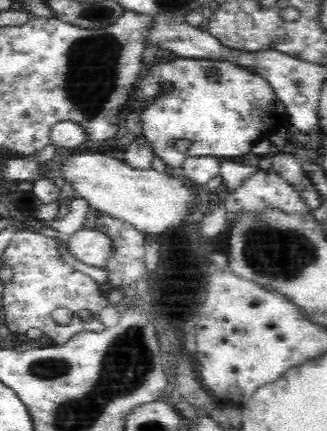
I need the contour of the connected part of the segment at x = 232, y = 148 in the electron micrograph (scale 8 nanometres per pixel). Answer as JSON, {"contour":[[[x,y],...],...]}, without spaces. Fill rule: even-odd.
{"contour":[[[226,59],[176,60],[174,64],[155,65],[148,70],[146,77],[138,82],[138,86],[134,88],[132,95],[134,96],[134,102],[136,102],[136,104],[142,104],[142,106],[144,106],[144,110],[140,112],[140,128],[142,128],[142,136],[147,138],[154,145],[156,157],[162,159],[165,166],[180,166],[183,161],[188,158],[210,156],[212,158],[228,161],[229,158],[238,158],[249,154],[252,146],[256,144],[256,140],[262,140],[267,133],[267,127],[270,123],[270,118],[275,111],[272,110],[272,107],[284,106],[280,100],[280,97],[276,95],[276,90],[266,80],[256,79],[254,73],[245,68],[245,66],[236,65],[236,63],[232,63],[232,61],[226,61]],[[208,70],[214,70],[214,72],[218,74],[218,76],[216,76],[216,80],[212,81],[210,78],[208,78],[206,75]],[[166,82],[171,83],[174,86],[174,90],[171,94],[160,97],[161,85],[162,83]],[[178,138],[183,138],[184,140],[188,140],[188,142],[190,142],[190,146],[188,146],[186,152],[176,152],[172,147],[173,141]]]}

